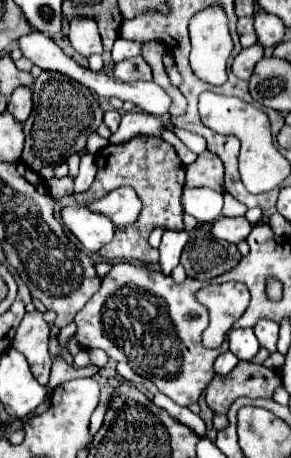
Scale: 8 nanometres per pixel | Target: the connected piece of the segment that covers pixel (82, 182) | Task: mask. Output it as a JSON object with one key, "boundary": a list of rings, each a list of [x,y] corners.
{"boundary":[[[86,154],[80,160],[79,173],[74,181],[74,194],[88,190],[94,182],[96,174],[95,155]]]}

